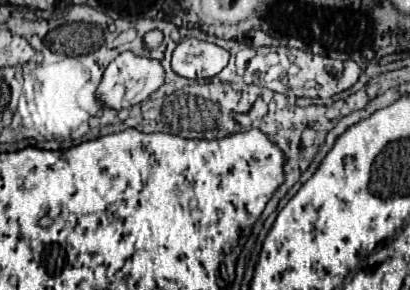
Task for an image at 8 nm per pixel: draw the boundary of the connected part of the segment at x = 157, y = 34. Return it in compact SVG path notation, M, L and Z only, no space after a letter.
M151 30L151 32L147 32L147 34L143 36L143 44L145 44L147 50L153 50L153 48L161 46L161 42L163 42L161 30Z

